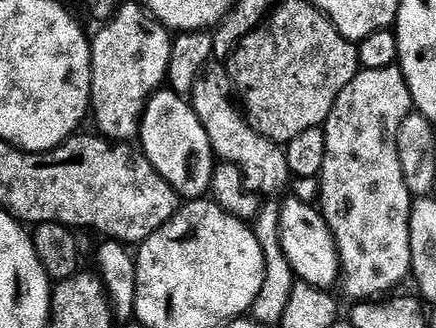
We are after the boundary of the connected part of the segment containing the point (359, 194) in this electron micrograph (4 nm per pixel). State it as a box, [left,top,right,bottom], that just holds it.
[319,65,414,304]

